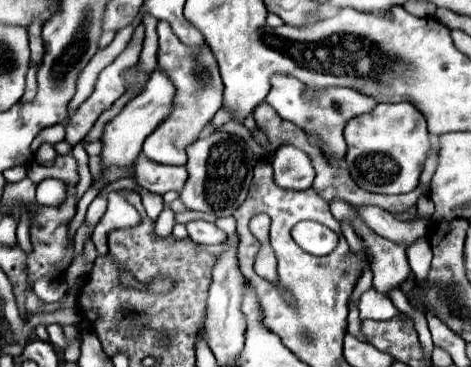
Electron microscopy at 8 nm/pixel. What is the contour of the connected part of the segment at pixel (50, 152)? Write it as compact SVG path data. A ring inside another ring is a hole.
M44 143L44 145L36 151L36 159L38 159L40 163L50 163L50 161L54 161L54 159L56 159L54 147L48 145L48 143Z

